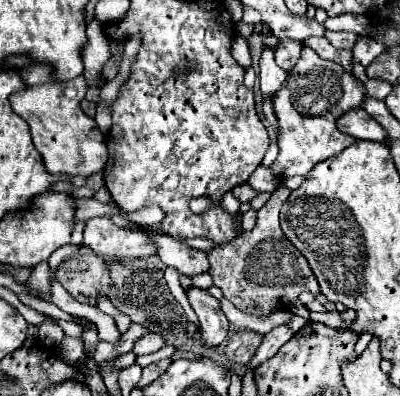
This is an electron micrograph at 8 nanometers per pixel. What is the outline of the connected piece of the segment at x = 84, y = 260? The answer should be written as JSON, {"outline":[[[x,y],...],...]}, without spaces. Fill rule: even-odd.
{"outline":[[[94,252],[78,254],[64,260],[56,272],[56,278],[72,296],[90,306],[98,306],[98,296],[108,296],[114,286],[108,262]]]}

